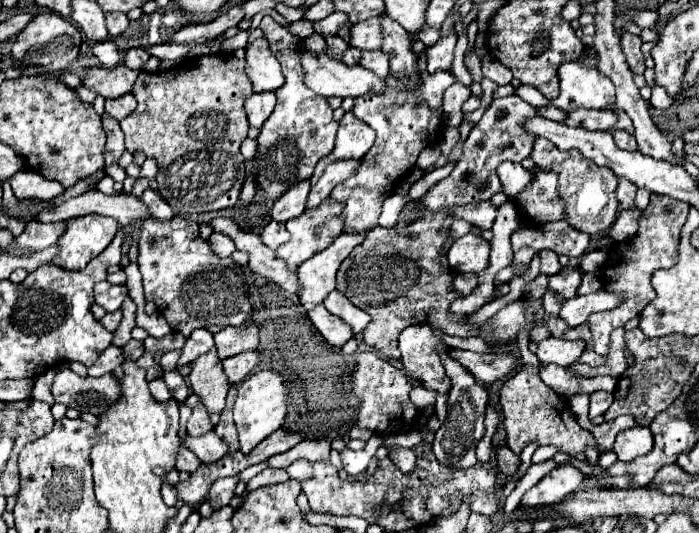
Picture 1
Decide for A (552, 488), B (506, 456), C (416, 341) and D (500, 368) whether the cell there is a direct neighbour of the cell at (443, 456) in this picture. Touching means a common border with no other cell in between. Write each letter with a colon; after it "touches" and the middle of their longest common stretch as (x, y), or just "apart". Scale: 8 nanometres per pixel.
A: apart
B: apart
C: touches (447, 376)
D: touches (452, 357)

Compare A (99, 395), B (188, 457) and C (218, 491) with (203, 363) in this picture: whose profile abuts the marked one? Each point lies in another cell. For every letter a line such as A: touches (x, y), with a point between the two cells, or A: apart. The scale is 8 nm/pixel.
A: apart
B: apart
C: apart

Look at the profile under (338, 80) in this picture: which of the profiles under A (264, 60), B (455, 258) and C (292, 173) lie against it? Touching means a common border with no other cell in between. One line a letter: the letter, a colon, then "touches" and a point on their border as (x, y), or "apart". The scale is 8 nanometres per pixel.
A: apart
B: apart
C: touches (305, 83)

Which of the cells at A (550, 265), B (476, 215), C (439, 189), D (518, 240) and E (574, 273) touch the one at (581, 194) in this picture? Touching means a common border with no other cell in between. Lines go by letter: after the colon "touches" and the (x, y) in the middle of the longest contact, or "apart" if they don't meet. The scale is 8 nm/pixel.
A: apart
B: apart
C: touches (532, 146)
D: touches (576, 228)
E: apart

